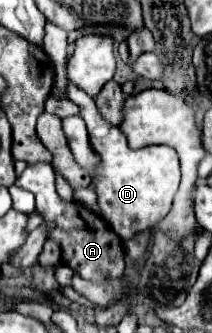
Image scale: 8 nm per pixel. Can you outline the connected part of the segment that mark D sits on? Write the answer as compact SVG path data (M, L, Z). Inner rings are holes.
M68 85L68 96L80 107L80 117L88 127L90 143L102 159L98 167L96 193L104 219L122 239L130 239L130 235L136 235L138 231L144 231L146 227L152 227L154 223L164 219L172 209L172 201L180 183L176 151L166 145L130 149L126 135L120 131L120 127L106 121L98 113L96 103L84 91L76 89L74 85Z

